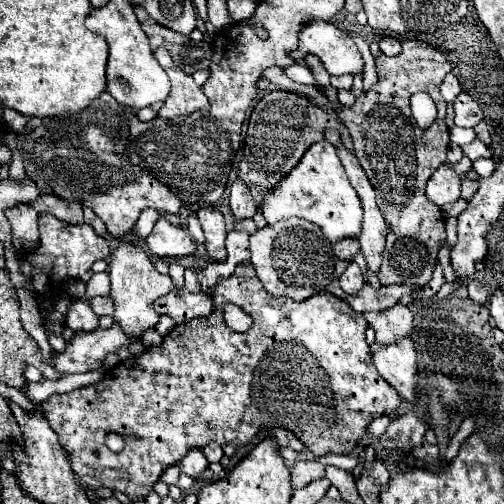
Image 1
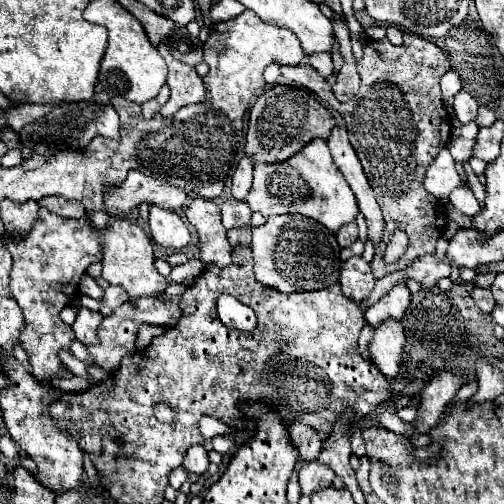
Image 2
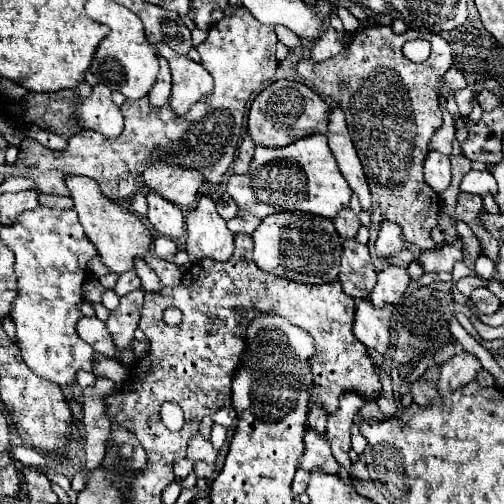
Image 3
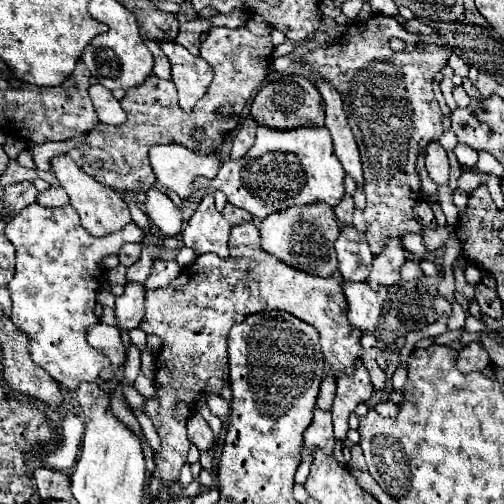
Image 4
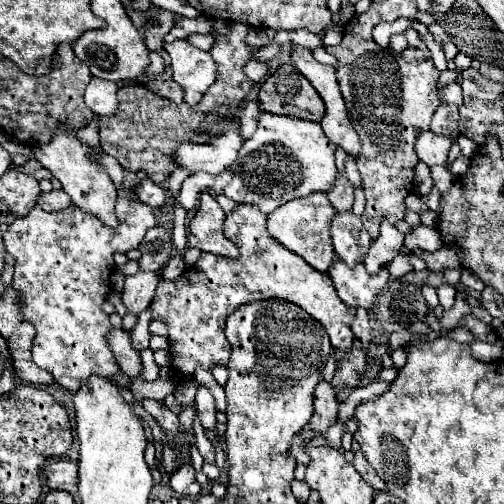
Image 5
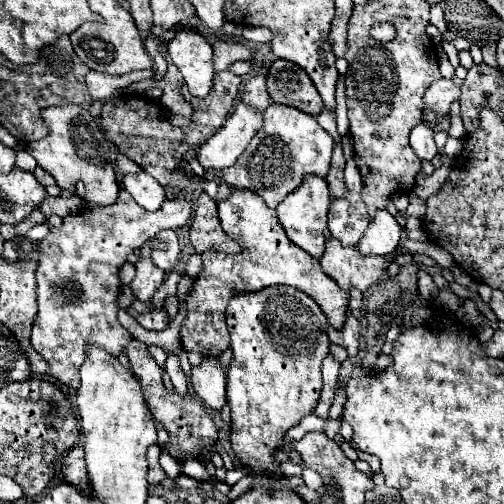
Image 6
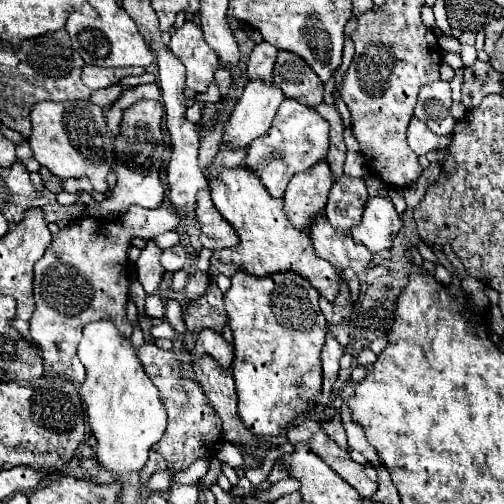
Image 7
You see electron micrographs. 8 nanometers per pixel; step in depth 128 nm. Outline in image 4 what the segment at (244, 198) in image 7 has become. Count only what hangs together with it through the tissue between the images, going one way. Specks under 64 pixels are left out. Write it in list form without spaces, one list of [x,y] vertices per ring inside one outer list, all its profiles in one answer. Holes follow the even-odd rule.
[[[248,220],[248,224],[232,226],[230,258],[228,260],[220,260],[219,256],[214,253],[199,255],[194,260],[194,264],[188,268],[182,268],[178,278],[174,278],[168,286],[146,292],[146,316],[142,318],[140,328],[146,334],[156,334],[162,338],[162,350],[160,350],[158,362],[156,362],[158,372],[156,372],[156,380],[154,380],[156,398],[148,400],[144,406],[146,414],[152,418],[154,428],[158,430],[158,434],[162,438],[162,448],[158,454],[154,454],[156,470],[148,484],[152,498],[156,498],[162,482],[170,484],[170,482],[178,480],[180,468],[186,464],[186,454],[188,454],[188,446],[190,446],[190,442],[186,438],[186,420],[188,420],[190,412],[194,410],[196,396],[204,392],[206,384],[210,384],[210,388],[218,394],[222,384],[228,382],[226,340],[228,340],[228,332],[230,332],[232,324],[242,322],[248,314],[264,312],[264,310],[284,310],[284,312],[290,312],[296,318],[312,324],[320,332],[320,346],[322,346],[324,360],[328,364],[326,372],[334,372],[334,374],[338,374],[338,372],[352,374],[354,372],[354,362],[356,362],[356,358],[360,358],[360,332],[356,332],[356,328],[352,328],[352,324],[348,324],[348,318],[346,318],[348,304],[342,294],[340,282],[332,276],[318,278],[308,272],[298,272],[298,268],[288,268],[288,264],[284,264],[282,260],[276,260],[276,256],[268,256],[260,248],[260,234],[252,220]]]

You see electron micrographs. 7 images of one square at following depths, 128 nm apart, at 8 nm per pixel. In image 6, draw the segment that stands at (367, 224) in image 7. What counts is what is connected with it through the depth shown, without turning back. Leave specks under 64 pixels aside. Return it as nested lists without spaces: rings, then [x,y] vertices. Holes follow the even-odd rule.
[[[378,210],[356,248],[364,256],[376,256],[376,254],[386,256],[396,250],[400,234],[402,226],[396,222],[396,218],[388,210]]]

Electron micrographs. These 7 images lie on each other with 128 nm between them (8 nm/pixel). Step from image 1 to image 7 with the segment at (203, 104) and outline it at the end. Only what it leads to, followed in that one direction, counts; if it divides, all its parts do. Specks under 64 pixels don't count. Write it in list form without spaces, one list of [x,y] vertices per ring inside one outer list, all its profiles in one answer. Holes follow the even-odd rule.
[[[196,22],[180,26],[170,40],[170,50],[186,66],[186,86],[194,92],[206,92],[214,82],[214,72],[220,62],[202,36],[202,28]]]

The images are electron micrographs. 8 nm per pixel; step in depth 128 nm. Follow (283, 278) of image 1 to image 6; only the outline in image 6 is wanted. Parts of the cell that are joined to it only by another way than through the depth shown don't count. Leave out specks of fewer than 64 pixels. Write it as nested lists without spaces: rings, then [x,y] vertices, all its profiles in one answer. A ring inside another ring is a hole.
[[[308,176],[308,180],[304,180],[304,184],[300,184],[300,188],[296,188],[296,192],[290,192],[282,204],[276,208],[278,212],[278,220],[284,226],[288,238],[304,248],[310,256],[316,256],[316,260],[320,260],[322,252],[324,252],[324,240],[326,240],[326,214],[328,214],[328,206],[330,206],[330,194],[328,194],[328,184],[326,180],[320,180],[320,176]]]

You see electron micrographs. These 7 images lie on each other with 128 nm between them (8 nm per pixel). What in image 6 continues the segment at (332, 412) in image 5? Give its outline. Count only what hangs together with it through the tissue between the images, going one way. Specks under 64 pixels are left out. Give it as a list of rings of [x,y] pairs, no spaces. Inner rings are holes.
[[[328,354],[328,358],[324,358],[324,364],[322,364],[322,378],[324,378],[324,386],[322,386],[320,402],[318,402],[316,410],[314,410],[316,416],[322,416],[322,418],[328,416],[328,410],[330,410],[330,406],[332,406],[334,392],[336,392],[338,370],[340,370],[340,362],[338,362],[332,354]]]

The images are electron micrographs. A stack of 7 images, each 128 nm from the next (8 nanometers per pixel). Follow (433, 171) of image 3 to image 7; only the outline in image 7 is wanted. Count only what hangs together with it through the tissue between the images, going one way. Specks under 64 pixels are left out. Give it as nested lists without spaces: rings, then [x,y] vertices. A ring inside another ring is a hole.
[[[416,116],[410,120],[408,124],[408,146],[420,156],[420,154],[426,154],[430,150],[435,149],[447,149],[451,143],[452,136],[437,136],[434,132],[428,132],[428,126],[418,120]]]

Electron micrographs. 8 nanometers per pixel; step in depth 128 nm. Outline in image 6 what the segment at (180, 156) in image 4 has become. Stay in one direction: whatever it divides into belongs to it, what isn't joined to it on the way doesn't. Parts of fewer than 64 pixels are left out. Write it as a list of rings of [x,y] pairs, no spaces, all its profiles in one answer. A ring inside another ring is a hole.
[[[238,102],[226,124],[200,146],[202,150],[196,152],[196,158],[204,168],[228,168],[244,152],[252,136],[260,132],[260,126],[264,126],[264,112]]]

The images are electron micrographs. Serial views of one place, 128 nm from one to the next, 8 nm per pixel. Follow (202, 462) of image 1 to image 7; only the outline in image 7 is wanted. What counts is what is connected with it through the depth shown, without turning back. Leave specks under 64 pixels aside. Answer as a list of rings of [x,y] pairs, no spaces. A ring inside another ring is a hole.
[[[204,328],[198,334],[198,338],[196,338],[192,354],[194,356],[198,356],[198,354],[210,354],[210,356],[218,358],[224,368],[230,368],[232,358],[234,358],[234,348],[232,348],[232,344],[220,332]]]

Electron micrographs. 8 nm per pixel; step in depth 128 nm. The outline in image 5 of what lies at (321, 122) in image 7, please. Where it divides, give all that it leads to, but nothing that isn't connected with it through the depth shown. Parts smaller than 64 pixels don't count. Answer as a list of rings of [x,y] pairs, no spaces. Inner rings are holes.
[[[262,112],[254,136],[246,140],[238,152],[238,168],[232,166],[220,176],[212,176],[208,172],[188,176],[182,182],[178,196],[172,200],[172,206],[182,206],[190,212],[196,206],[200,192],[214,190],[218,195],[230,196],[238,204],[256,204],[264,214],[270,214],[288,200],[304,198],[310,192],[328,192],[338,174],[334,166],[334,152],[336,146],[328,140],[328,136],[324,136],[318,122]],[[130,188],[118,190],[116,216],[120,224],[116,228],[100,224],[96,216],[92,216],[90,212],[80,212],[80,208],[76,206],[68,206],[60,212],[44,212],[40,206],[34,206],[20,222],[10,224],[4,232],[4,246],[16,260],[14,286],[22,294],[22,312],[24,318],[36,328],[32,358],[40,368],[52,372],[54,382],[68,390],[78,390],[90,374],[114,376],[118,372],[116,358],[112,356],[112,350],[108,348],[106,340],[108,332],[112,332],[112,324],[108,314],[102,310],[102,304],[112,290],[110,274],[116,266],[114,254],[138,248],[146,230],[158,226],[162,210],[170,210],[170,204],[166,204],[164,208],[144,206],[142,202],[134,200],[130,192]]]

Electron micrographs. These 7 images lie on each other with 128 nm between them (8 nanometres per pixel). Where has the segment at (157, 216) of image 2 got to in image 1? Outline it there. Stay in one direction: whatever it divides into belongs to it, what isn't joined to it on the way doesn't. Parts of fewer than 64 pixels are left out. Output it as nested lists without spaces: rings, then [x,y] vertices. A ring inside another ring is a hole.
[[[160,216],[154,224],[154,230],[146,238],[150,254],[158,258],[178,258],[178,256],[192,256],[196,252],[196,244],[190,238],[188,230],[184,226],[174,226],[166,220],[166,216]]]

